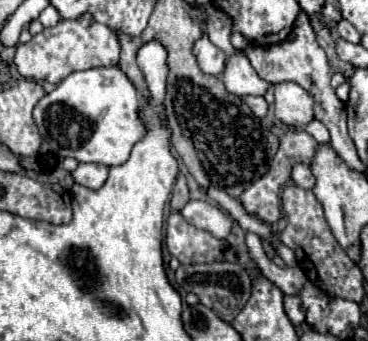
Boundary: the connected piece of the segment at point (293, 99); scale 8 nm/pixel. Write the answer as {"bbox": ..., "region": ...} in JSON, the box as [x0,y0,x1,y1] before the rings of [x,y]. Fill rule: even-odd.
{"bbox":[275,82,313,128],"region":[[[295,82],[275,84],[275,116],[293,128],[303,128],[313,120],[313,98]]]}

